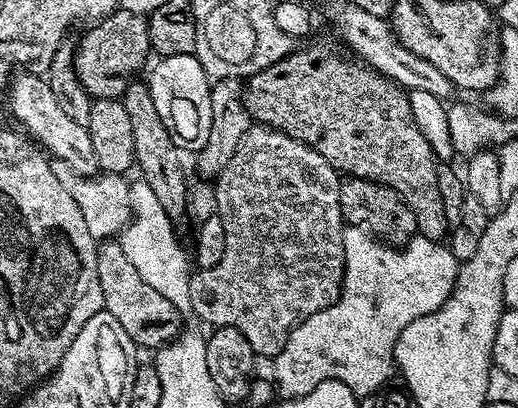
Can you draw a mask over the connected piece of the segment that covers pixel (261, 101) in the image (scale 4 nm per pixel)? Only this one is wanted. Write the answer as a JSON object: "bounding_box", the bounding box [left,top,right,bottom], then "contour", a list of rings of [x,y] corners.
{"bounding_box":[243,49,449,242],"contour":[[[303,49],[300,53],[292,51],[268,69],[246,78],[243,102],[252,122],[268,125],[270,129],[281,131],[313,147],[313,151],[325,155],[327,162],[339,170],[340,174],[364,177],[397,191],[397,195],[401,195],[417,219],[418,236],[428,241],[442,242],[448,236],[449,226],[445,219],[441,187],[437,187],[440,166],[435,152],[429,147],[429,139],[421,135],[421,124],[417,117],[415,121],[408,90],[370,65],[347,57],[330,53],[327,49]]]}

